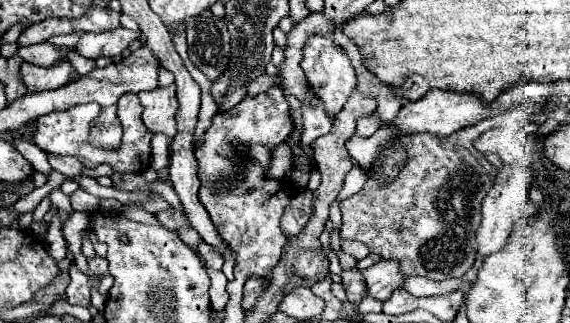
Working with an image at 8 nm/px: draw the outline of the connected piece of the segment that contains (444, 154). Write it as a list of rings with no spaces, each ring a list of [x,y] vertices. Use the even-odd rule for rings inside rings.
[[[494,117],[484,119],[472,127],[464,127],[462,131],[454,131],[448,137],[434,137],[428,133],[408,135],[404,143],[410,157],[394,183],[380,187],[374,177],[368,177],[362,191],[342,201],[340,237],[366,243],[370,251],[382,259],[396,259],[406,277],[422,275],[434,281],[462,277],[478,257],[476,231],[480,227],[480,207],[496,177],[496,167],[482,153],[478,153],[478,149],[474,149],[474,139],[492,127],[496,127]]]

